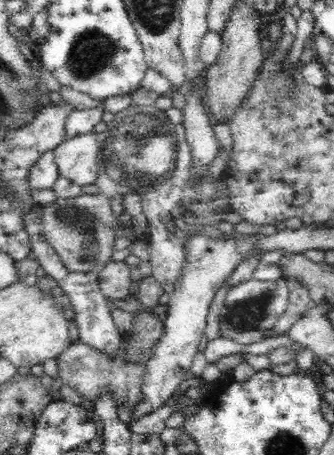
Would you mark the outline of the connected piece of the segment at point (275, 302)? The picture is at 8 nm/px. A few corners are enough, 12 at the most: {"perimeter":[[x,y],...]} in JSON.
{"perimeter":[[252,278],[232,286],[221,336],[257,342],[287,309],[289,288]]}

